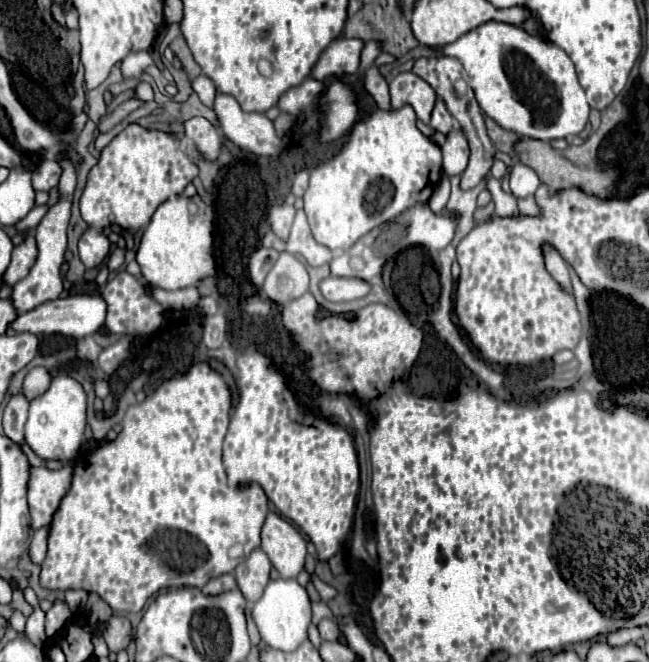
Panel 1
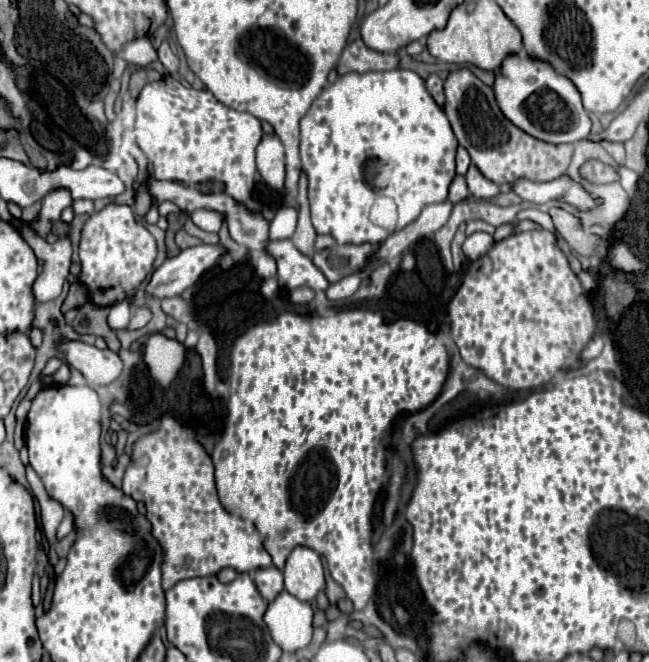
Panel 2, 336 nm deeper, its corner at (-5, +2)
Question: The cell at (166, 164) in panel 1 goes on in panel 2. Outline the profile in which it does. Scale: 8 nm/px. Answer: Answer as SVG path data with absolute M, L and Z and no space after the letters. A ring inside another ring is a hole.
M110 204L104 210L90 216L84 224L82 240L80 240L80 274L78 282L88 290L90 300L104 308L126 300L132 300L138 292L140 284L152 272L152 264L156 260L156 240L154 236L136 222L132 216L132 208L124 204Z

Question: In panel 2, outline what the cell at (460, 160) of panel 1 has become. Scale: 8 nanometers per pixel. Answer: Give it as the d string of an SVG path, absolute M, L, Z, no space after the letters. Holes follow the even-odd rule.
M474 164L466 174L466 184L468 184L470 194L474 198L480 198L480 200L490 200L490 198L496 198L500 194L500 186L490 182L488 178L480 176L480 170Z

